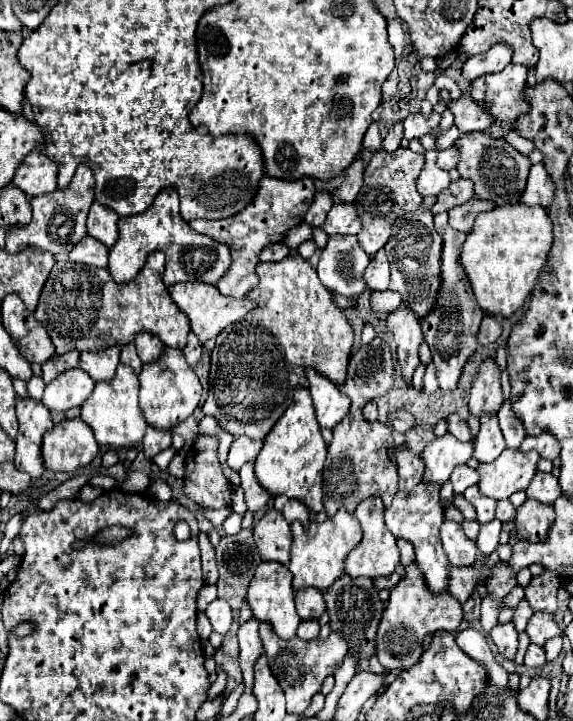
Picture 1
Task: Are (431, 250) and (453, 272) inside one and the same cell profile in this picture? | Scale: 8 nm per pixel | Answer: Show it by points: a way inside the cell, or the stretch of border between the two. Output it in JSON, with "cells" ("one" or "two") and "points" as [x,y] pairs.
{"cells":"two","points":[[421,321],[427,318],[427,315],[437,306],[438,294],[442,285],[441,257],[443,238],[438,234],[434,226],[433,215]]}

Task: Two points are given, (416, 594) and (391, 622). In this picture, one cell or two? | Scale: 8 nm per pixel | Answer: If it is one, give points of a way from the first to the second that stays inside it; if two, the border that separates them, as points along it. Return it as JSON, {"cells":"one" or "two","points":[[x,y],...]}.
{"cells":"one","points":[[406,610]]}

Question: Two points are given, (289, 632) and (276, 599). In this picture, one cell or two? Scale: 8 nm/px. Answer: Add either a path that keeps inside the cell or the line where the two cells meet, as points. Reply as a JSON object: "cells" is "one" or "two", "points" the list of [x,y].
{"cells":"one","points":[[280,616]]}

